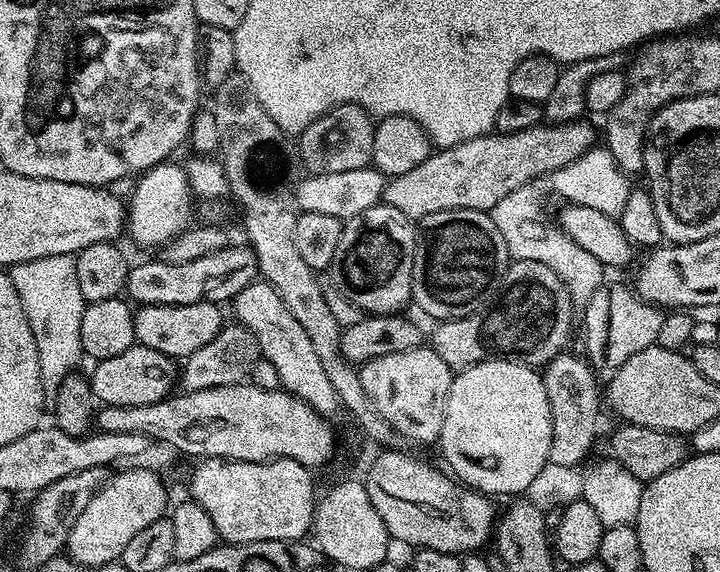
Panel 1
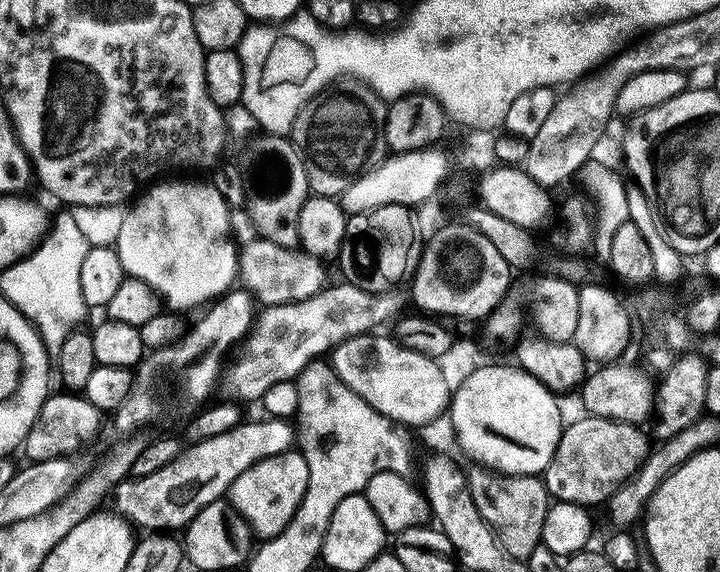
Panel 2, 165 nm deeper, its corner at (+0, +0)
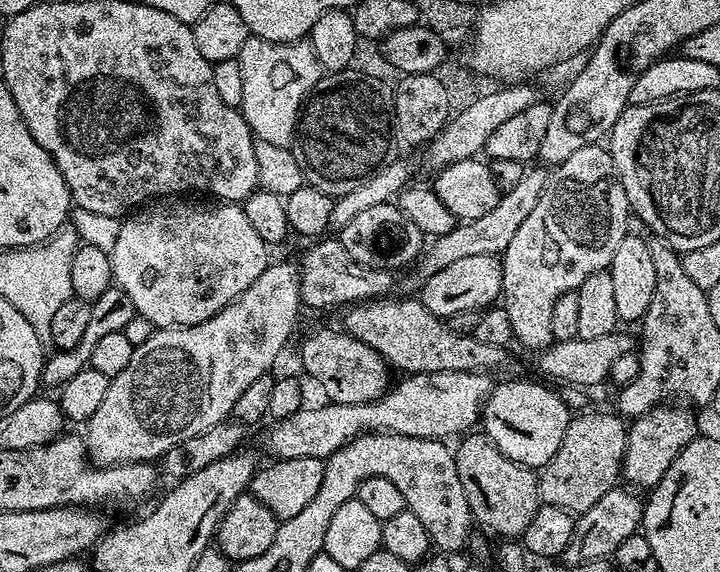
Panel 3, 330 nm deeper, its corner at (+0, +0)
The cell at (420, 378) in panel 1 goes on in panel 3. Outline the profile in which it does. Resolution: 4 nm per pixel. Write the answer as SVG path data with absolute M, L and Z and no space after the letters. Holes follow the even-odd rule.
M343 330L337 332L316 332L304 340L300 348L300 364L304 372L325 392L327 399L334 404L357 404L374 402L384 395L390 387L389 364L383 355L364 342L358 342Z

